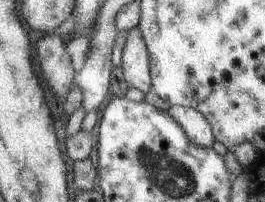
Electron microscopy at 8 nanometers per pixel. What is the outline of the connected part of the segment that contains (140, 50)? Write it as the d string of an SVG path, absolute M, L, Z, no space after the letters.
M138 25L128 32L122 51L122 66L125 80L145 94L152 90L149 52Z

